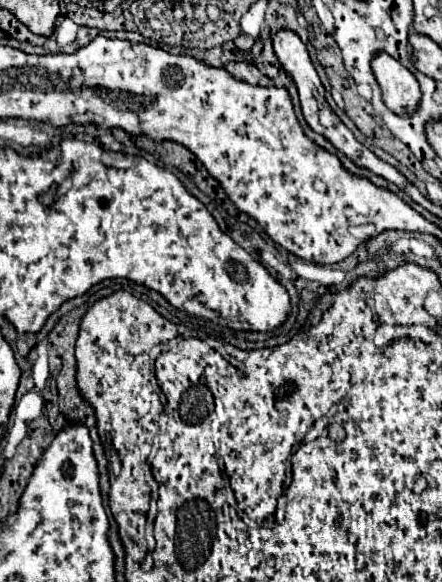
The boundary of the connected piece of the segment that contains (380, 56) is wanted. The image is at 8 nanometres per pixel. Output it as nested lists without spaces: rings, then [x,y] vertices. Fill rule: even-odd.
[[[378,52],[372,60],[372,72],[380,84],[382,98],[396,114],[408,114],[420,102],[420,86],[416,76],[386,52]]]

